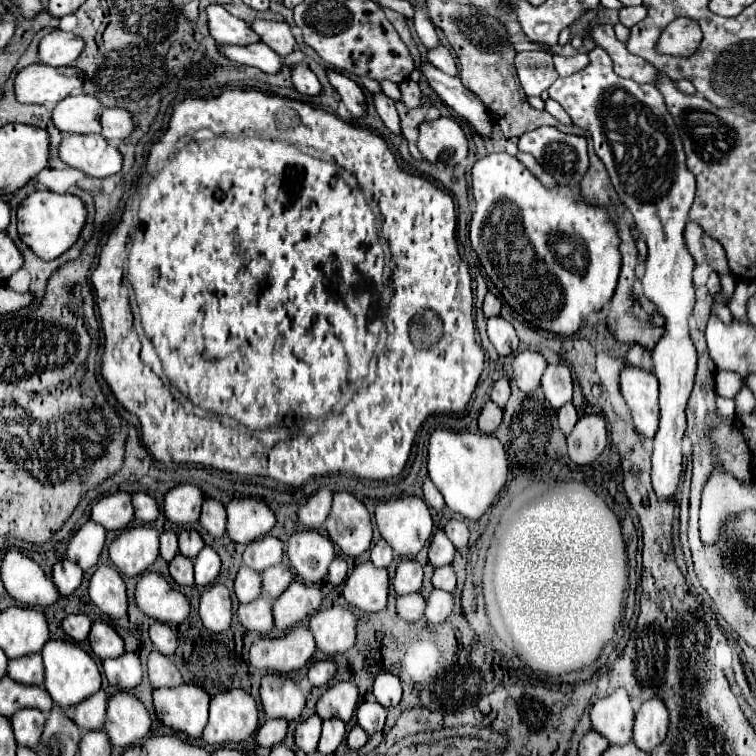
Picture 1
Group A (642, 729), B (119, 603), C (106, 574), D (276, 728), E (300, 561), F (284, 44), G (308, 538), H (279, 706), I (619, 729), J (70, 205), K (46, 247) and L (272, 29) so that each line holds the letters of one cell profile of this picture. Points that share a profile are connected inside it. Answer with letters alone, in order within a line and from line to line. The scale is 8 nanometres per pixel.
A
B C
D
E G
F L
H
I
J K

